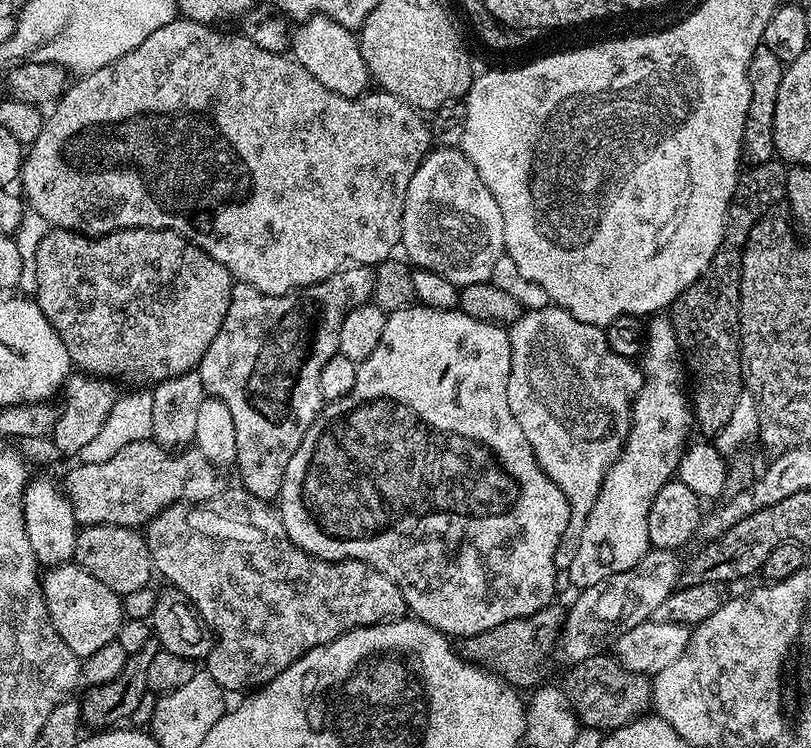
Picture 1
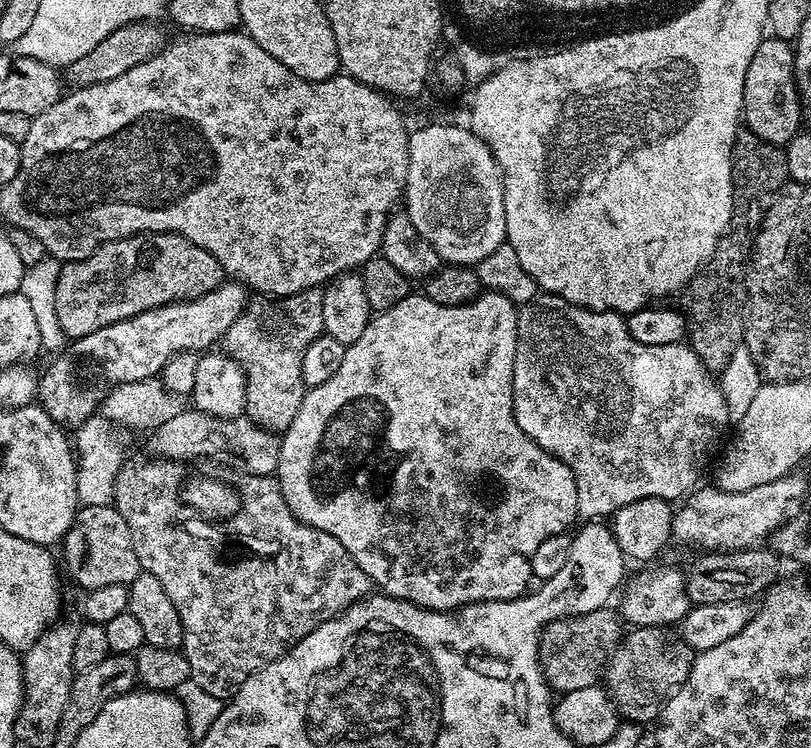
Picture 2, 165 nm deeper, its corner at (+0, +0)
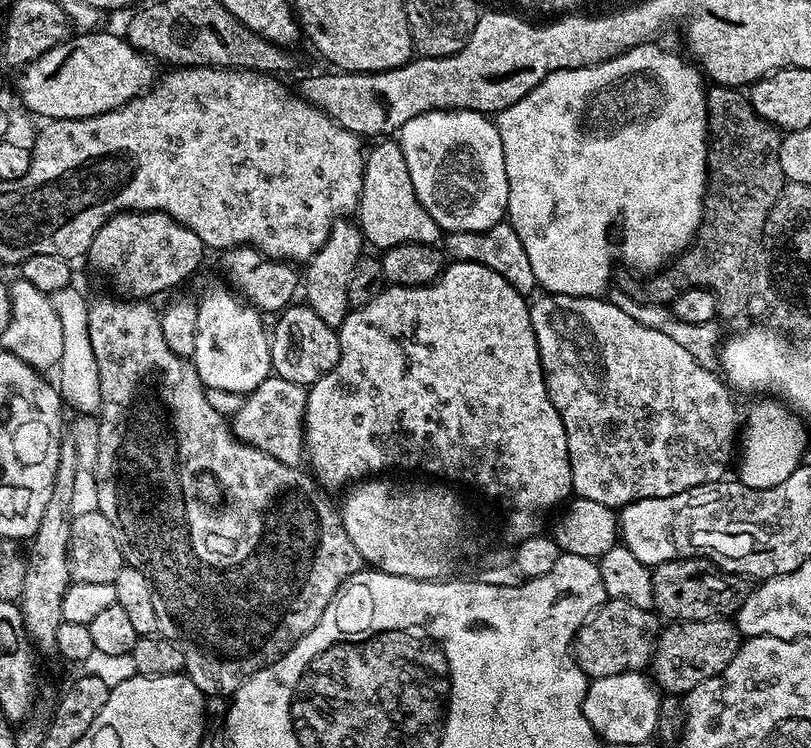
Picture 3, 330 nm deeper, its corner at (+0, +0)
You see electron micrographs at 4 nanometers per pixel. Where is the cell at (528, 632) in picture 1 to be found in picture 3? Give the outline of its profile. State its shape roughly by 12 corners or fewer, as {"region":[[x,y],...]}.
{"region":[[608,598],[572,654],[592,680],[649,667],[652,608]]}

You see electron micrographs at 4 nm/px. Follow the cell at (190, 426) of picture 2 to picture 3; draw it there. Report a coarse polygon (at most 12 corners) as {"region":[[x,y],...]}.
{"region":[[267,376],[230,417],[278,462],[304,455],[308,388]]}

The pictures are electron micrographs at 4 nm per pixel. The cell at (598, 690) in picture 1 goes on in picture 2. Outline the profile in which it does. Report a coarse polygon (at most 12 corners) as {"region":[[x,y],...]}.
{"region":[[623,633],[602,677],[625,721],[651,725],[686,682],[692,647]]}

